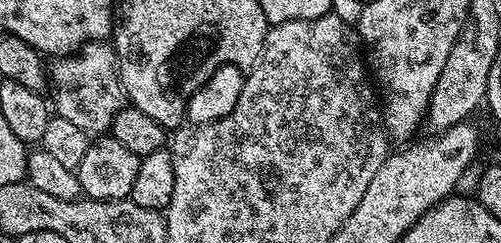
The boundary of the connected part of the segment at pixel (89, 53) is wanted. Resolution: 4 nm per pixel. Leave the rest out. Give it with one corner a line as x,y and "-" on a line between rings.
106,41
85,43
72,55
55,58
48,67
48,83
52,91
54,87
52,107
57,118
72,121
76,129
85,131
90,137
109,132
116,113
128,103
122,80
118,77
118,57

